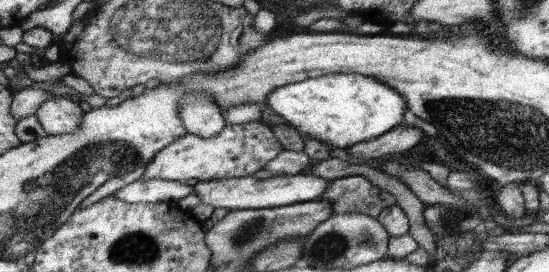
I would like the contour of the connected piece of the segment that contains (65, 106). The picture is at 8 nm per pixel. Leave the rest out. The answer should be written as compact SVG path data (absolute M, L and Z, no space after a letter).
M51 97L37 109L39 125L43 125L43 131L47 137L67 137L81 129L85 105L77 103L71 97Z

